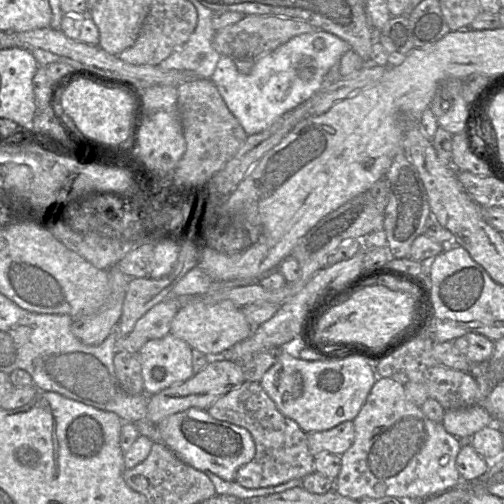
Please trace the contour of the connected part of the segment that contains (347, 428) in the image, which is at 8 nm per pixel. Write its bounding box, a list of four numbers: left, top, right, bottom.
[306,421,354,457]

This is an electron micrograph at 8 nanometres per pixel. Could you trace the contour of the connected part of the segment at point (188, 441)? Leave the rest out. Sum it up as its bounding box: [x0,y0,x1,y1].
[156,408,255,481]

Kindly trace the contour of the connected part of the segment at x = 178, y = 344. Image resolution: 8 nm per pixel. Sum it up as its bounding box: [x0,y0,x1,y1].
[138,333,195,396]

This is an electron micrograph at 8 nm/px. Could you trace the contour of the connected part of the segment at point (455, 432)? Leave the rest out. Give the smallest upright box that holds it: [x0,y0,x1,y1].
[442,405,494,440]

